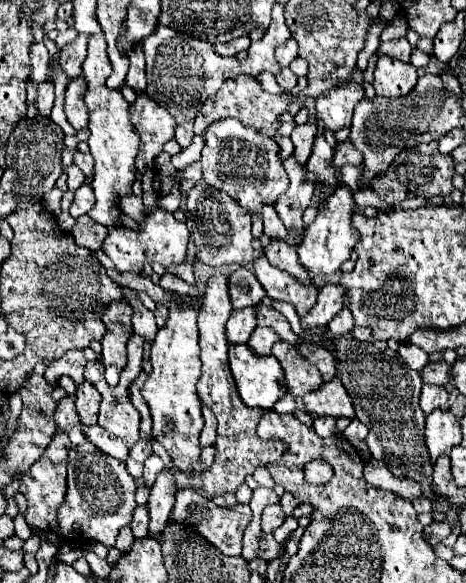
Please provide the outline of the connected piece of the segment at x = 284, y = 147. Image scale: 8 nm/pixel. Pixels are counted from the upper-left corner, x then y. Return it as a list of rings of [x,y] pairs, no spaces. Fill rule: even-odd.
[[[277,135],[275,141],[277,141],[277,145],[279,145],[279,159],[281,159],[281,161],[289,159],[289,157],[293,155],[293,143],[291,143],[291,139]]]

